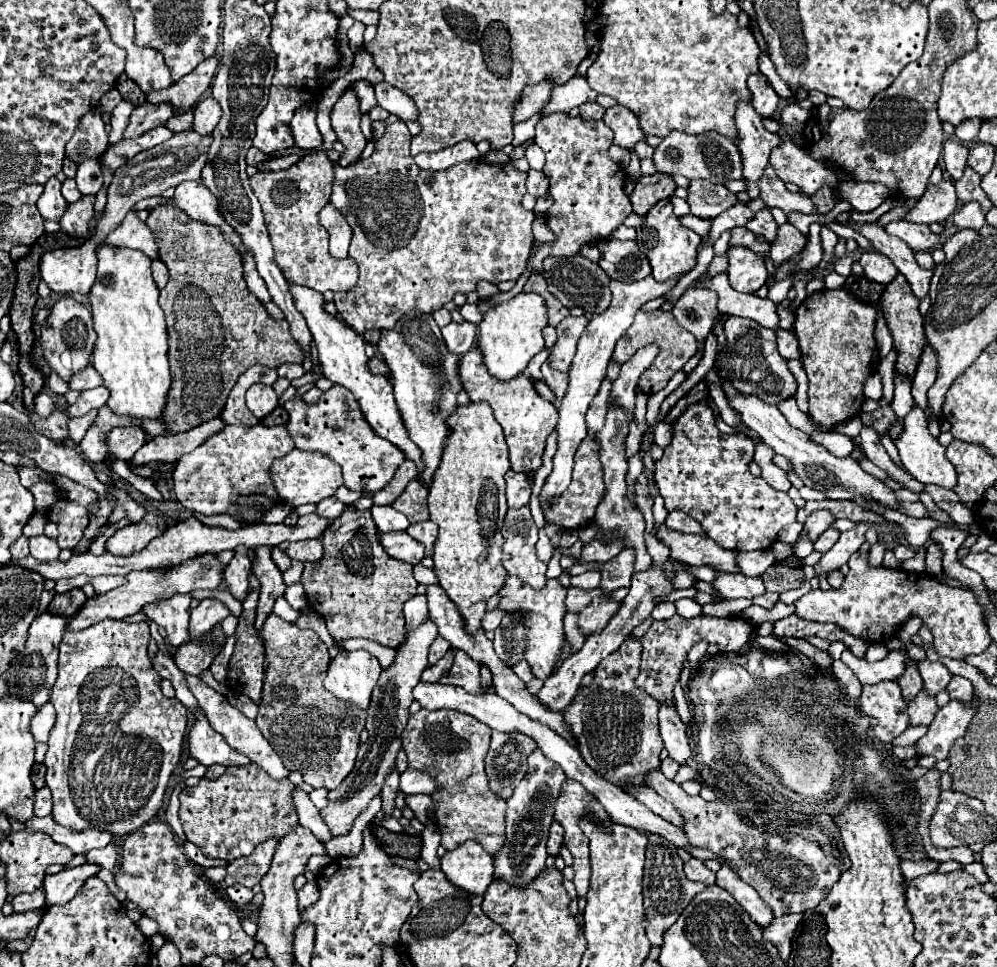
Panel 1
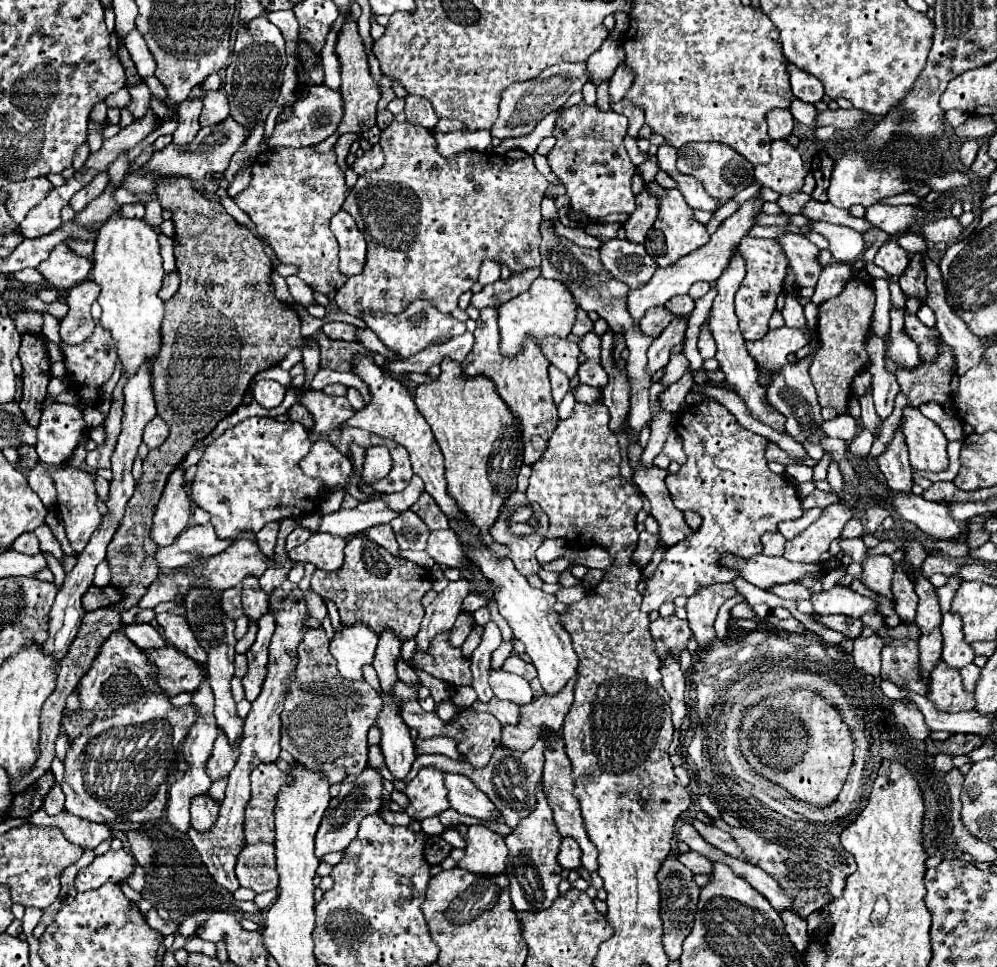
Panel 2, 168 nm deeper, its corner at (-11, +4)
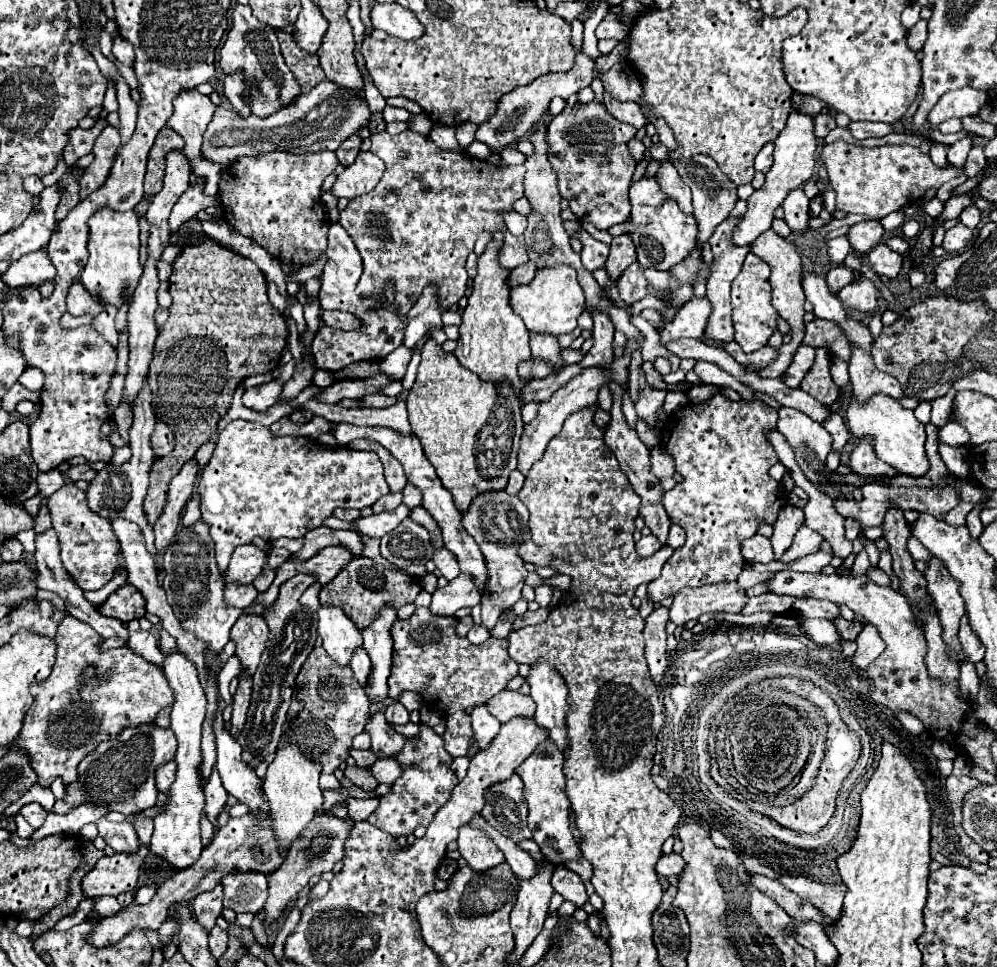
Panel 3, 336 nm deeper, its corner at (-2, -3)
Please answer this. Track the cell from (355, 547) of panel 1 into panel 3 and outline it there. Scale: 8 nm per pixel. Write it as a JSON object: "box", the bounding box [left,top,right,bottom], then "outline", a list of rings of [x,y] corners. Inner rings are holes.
{"box":[319,556,421,630],"outline":[[[357,556],[351,560],[351,564],[347,564],[347,568],[343,568],[343,572],[339,572],[339,576],[321,588],[319,600],[327,606],[341,606],[355,626],[363,630],[371,624],[371,620],[375,620],[375,616],[379,616],[379,608],[383,608],[383,604],[395,604],[395,608],[401,608],[403,604],[411,604],[419,592],[421,584],[417,578],[383,568],[369,558]]]}

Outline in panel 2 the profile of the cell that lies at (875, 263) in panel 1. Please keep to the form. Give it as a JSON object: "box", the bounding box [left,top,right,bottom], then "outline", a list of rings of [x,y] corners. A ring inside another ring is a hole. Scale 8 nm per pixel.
{"box":[874,241,910,277],"outline":[[[896,241],[884,243],[874,257],[874,263],[882,267],[888,275],[894,275],[894,277],[900,277],[904,273],[908,261],[910,261],[908,253]]]}

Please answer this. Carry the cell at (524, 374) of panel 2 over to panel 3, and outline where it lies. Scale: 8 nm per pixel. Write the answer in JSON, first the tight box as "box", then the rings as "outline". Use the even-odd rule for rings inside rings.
{"box":[455,232,531,392],"outline":[[[495,232],[485,252],[479,256],[479,272],[473,280],[473,292],[469,304],[463,310],[463,322],[459,326],[459,340],[455,356],[463,368],[479,374],[483,380],[501,380],[509,378],[513,388],[519,392],[525,384],[517,376],[519,360],[531,358],[529,348],[529,330],[523,320],[513,312],[509,304],[509,270],[499,264],[499,252],[503,248],[503,232]]]}

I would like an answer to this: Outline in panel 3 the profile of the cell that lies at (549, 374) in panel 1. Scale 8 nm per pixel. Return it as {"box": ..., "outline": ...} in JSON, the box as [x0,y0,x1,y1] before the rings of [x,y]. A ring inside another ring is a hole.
{"box":[531,332,563,366],"outline":[[[531,332],[531,352],[533,356],[539,356],[541,360],[551,360],[553,364],[563,366],[563,360],[559,356],[561,346],[557,344],[557,338],[553,334],[539,334],[539,332]]]}

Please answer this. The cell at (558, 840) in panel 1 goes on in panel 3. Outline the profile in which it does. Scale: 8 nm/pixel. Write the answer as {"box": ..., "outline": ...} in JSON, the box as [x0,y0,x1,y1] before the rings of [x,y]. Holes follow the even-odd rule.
{"box":[551,866,589,908],"outline":[[[557,866],[553,870],[551,886],[553,886],[553,890],[557,894],[563,896],[563,900],[573,902],[575,908],[583,908],[585,902],[589,900],[587,894],[585,894],[585,884],[581,882],[581,878],[575,872],[571,872],[571,870],[563,868],[563,866]]]}

